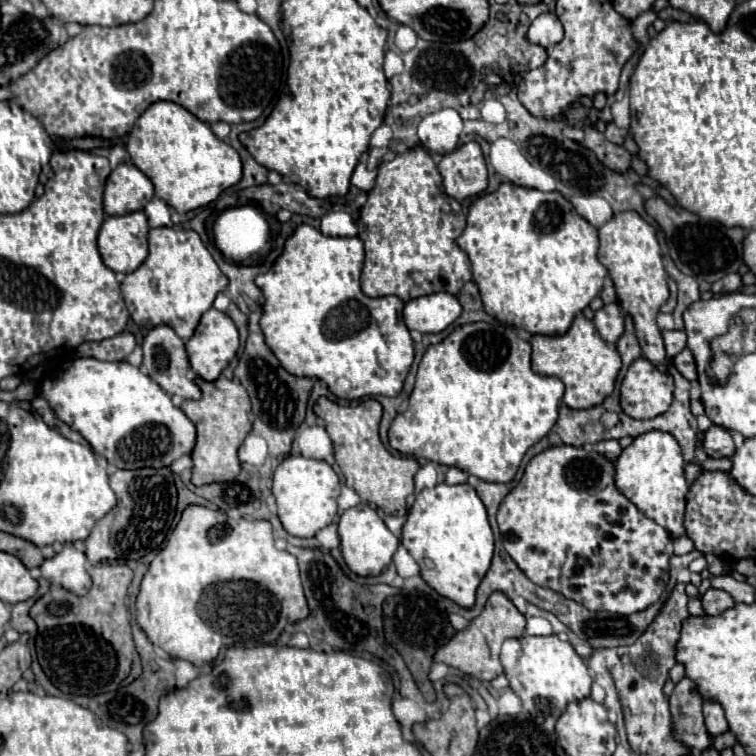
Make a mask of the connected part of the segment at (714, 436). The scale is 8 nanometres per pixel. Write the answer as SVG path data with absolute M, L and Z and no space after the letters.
M713 425L705 437L703 437L703 445L705 445L705 451L709 457L713 459L719 459L719 457L731 457L735 453L735 443L733 443L733 437L727 429L723 427L717 427Z

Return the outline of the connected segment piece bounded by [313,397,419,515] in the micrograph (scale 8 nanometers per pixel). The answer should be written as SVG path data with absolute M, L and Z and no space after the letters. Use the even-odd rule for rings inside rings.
M319 397L313 411L323 419L325 429L333 439L335 459L345 475L347 487L355 489L363 501L383 509L385 515L407 515L407 497L415 491L415 473L419 471L419 463L415 457L391 455L381 443L381 403L375 399L363 399L355 405L339 405L327 397Z

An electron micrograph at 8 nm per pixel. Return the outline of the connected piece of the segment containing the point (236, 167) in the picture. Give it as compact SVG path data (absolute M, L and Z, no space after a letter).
M157 101L143 111L127 137L127 151L135 167L151 179L155 195L179 213L205 207L225 189L239 183L243 175L239 153L217 139L209 123L171 101Z

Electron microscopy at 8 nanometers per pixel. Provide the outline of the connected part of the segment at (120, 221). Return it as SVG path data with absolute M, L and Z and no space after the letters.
M143 211L107 217L99 231L99 253L115 273L135 271L147 257L149 221Z

